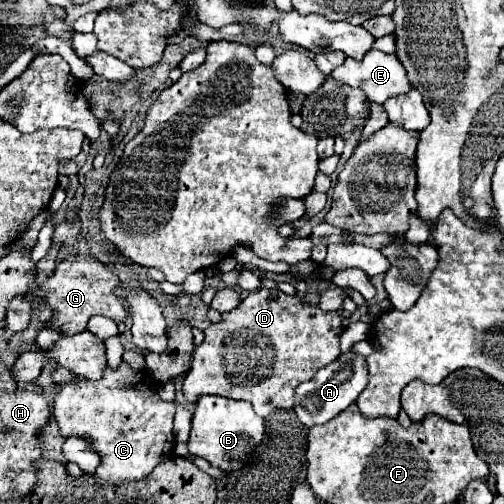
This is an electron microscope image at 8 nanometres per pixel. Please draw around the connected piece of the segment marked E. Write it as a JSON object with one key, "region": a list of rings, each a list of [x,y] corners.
{"region":[[[368,50],[362,60],[346,58],[332,76],[352,88],[362,88],[368,100],[378,104],[412,90],[396,54],[384,54],[378,50]]]}

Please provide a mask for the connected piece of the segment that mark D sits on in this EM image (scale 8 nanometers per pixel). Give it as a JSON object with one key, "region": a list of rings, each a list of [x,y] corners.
{"region":[[[260,288],[260,290],[252,292],[252,294],[248,294],[232,312],[222,314],[222,318],[224,318],[222,322],[212,324],[212,326],[204,332],[206,338],[204,338],[204,342],[202,342],[200,346],[196,346],[194,360],[192,360],[192,368],[190,368],[190,372],[184,376],[182,392],[184,392],[184,400],[186,400],[188,404],[196,404],[196,402],[200,400],[200,396],[204,396],[204,394],[214,394],[214,396],[224,396],[224,398],[234,398],[234,400],[246,400],[246,402],[250,402],[250,404],[254,406],[254,410],[256,410],[258,416],[266,418],[272,410],[288,410],[288,408],[292,408],[292,406],[294,406],[294,388],[296,388],[300,382],[306,382],[306,380],[314,378],[314,374],[316,374],[320,368],[332,364],[332,362],[340,356],[340,334],[342,334],[342,318],[340,318],[340,314],[338,314],[338,312],[324,312],[324,310],[320,310],[316,304],[304,302],[304,300],[300,300],[298,296],[288,296],[288,294],[284,294],[284,292],[276,290],[276,288]]]}

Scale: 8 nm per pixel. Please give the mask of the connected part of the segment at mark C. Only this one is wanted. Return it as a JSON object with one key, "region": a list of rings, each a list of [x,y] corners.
{"region":[[[126,362],[114,372],[110,366],[106,366],[104,376],[96,382],[78,378],[80,382],[72,384],[60,384],[54,388],[56,392],[56,406],[54,406],[54,418],[60,426],[60,432],[64,438],[68,436],[84,436],[86,440],[92,442],[92,446],[102,454],[102,466],[98,466],[96,476],[106,480],[106,482],[132,482],[132,480],[142,480],[146,478],[160,462],[172,458],[172,448],[176,444],[174,434],[172,434],[172,424],[174,424],[174,414],[176,414],[176,404],[174,402],[164,402],[160,400],[156,392],[156,382],[150,378],[150,374],[132,370]]]}

